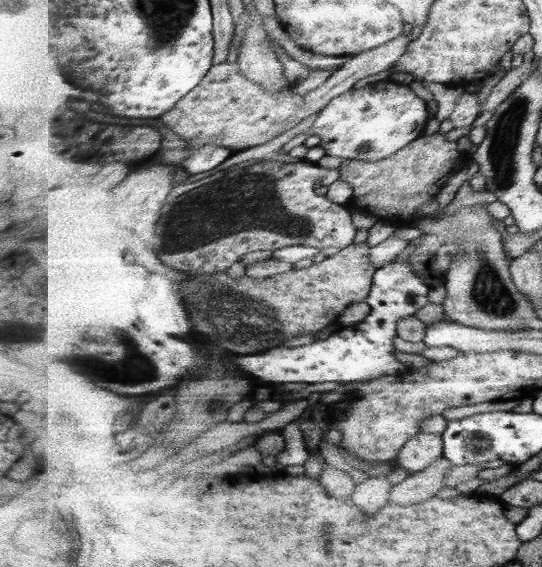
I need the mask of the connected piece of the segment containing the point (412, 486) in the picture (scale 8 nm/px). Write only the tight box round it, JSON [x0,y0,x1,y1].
[391,456,456,506]

